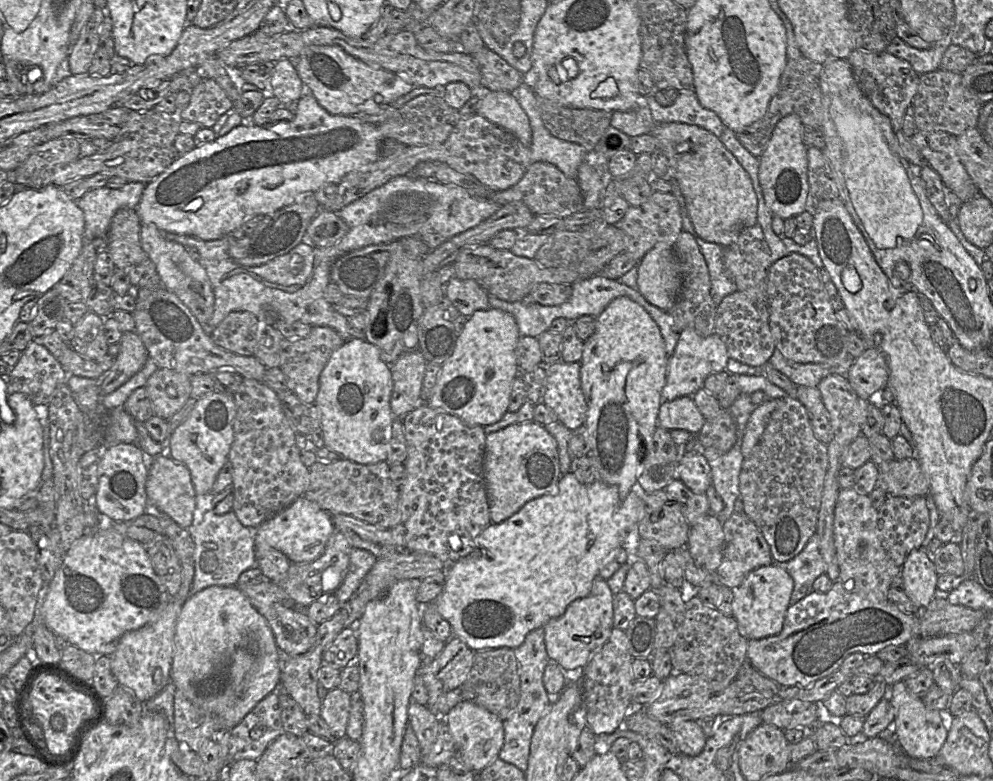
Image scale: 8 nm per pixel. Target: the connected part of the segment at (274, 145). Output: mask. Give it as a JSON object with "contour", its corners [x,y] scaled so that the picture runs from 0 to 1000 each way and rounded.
{"contour":[[[307,118],[299,129],[296,146],[297,150],[294,156],[273,165],[268,165],[264,160],[258,160],[251,154],[251,159],[240,160],[228,173],[218,177],[213,182],[197,187],[191,195],[175,205],[160,225],[147,236],[142,256],[136,266],[142,286],[155,287],[163,297],[194,302],[206,309],[219,307],[232,301],[253,278],[273,274],[284,265],[296,260],[301,252],[308,247],[318,246],[328,236],[340,236],[349,223],[375,210],[383,202],[383,183],[386,177],[379,160],[369,157],[359,149],[334,147],[321,134],[312,118]]]}

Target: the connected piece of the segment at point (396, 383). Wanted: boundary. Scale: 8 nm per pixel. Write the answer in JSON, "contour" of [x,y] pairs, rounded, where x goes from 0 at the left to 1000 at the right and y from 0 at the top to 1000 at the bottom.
{"contour":[[[419,447],[406,452],[393,467],[396,499],[393,511],[398,535],[406,535],[421,520],[430,462]]]}

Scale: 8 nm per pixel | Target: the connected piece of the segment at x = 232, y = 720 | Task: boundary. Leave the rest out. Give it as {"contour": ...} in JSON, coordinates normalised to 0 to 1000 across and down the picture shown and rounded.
{"contour":[[[209,752],[184,773],[176,805],[172,872],[188,895],[217,917],[222,936],[237,931],[263,896],[280,885],[284,849],[285,839],[269,794],[240,752]]]}

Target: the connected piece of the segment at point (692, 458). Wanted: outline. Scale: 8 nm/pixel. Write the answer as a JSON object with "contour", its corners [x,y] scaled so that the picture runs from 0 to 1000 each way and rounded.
{"contour":[[[706,576],[686,581],[681,598],[681,611],[697,630],[711,630],[716,622],[716,599]]]}

